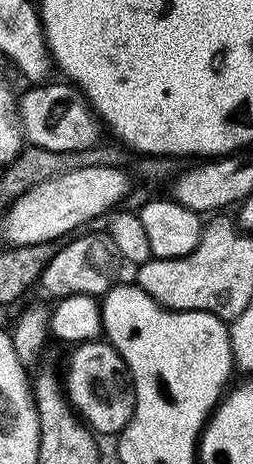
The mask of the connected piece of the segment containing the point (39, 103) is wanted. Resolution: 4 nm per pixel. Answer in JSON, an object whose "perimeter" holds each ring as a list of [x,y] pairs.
{"perimeter":[[[69,82],[27,87],[27,92],[17,97],[17,119],[25,143],[50,151],[82,151],[99,143],[100,121],[86,101],[85,95]]]}

